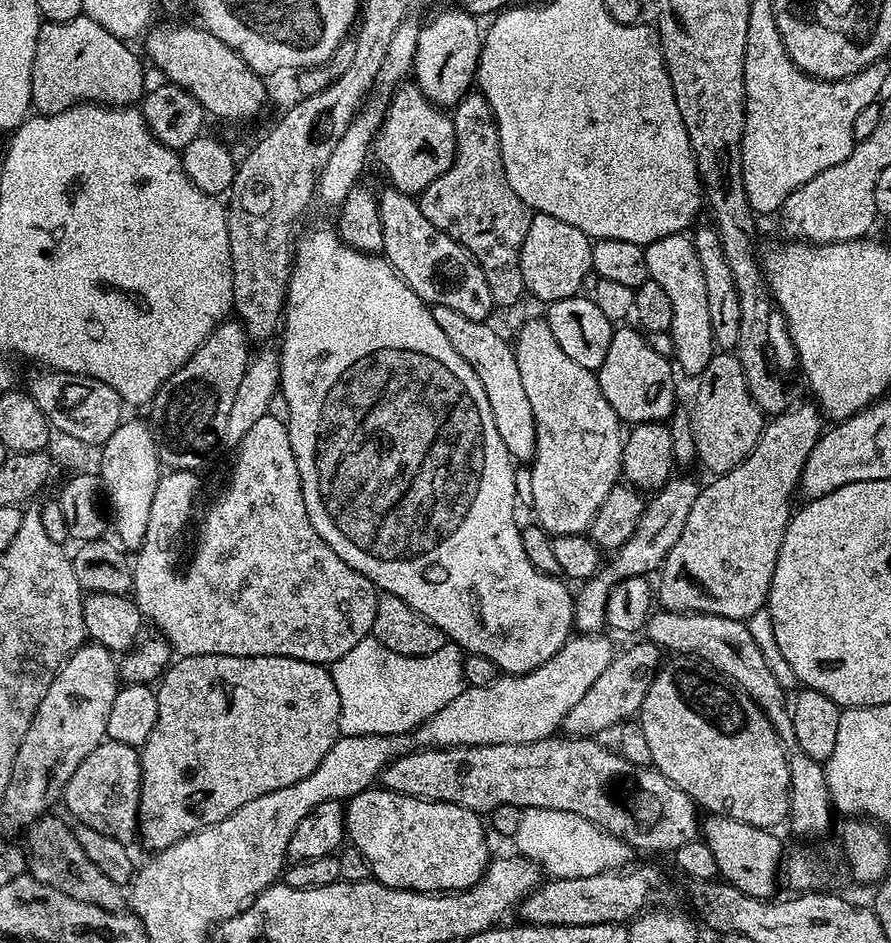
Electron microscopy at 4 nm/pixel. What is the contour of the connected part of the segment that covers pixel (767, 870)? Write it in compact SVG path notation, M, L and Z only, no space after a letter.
M705 815L702 820L702 838L714 853L723 883L732 884L748 896L768 898L776 888L776 875L782 872L780 840L775 831L758 826L746 826L724 816Z

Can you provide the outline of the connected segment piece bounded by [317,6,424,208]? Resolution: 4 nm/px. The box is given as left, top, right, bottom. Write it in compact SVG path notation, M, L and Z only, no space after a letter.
M414 6L407 12L406 17L398 24L398 29L394 32L393 41L390 42L389 49L386 50L385 61L378 70L378 76L375 78L375 86L371 94L367 97L361 109L356 113L342 134L341 141L334 146L334 151L330 154L327 166L323 168L320 180L317 184L317 197L324 203L337 207L346 198L350 190L359 185L359 180L366 160L375 143L376 135L381 128L381 122L388 111L388 104L391 100L392 93L397 86L407 79L411 73L413 56L417 53L418 38L421 37L421 30L424 25L424 17L420 7Z

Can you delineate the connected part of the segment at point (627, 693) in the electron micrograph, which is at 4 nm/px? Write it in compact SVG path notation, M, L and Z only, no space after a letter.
M651 642L632 644L625 652L617 651L612 657L610 666L602 670L602 675L596 679L594 686L582 694L582 699L566 714L562 732L568 738L596 738L607 728L631 721L639 713L642 702L650 690L657 673L662 667L662 649Z

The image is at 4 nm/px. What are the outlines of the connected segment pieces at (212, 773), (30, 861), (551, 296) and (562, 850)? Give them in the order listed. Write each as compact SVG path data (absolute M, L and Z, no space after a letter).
M226 654L180 656L158 680L156 697L158 698L158 722L154 722L154 730L150 730L150 738L139 749L141 815L138 825L138 840L139 843L142 842L146 847L152 848L153 853L174 846L182 838L186 838L214 822L222 822L222 818L230 818L230 814L234 814L234 810L242 810L242 806L246 806L246 802L254 802L254 798L262 798L262 794L270 794L274 790L294 786L294 782L302 782L302 778L306 778L306 774L314 774L318 762L322 762L322 758L326 758L326 750L330 750L330 746L334 746L334 742L342 735L338 686L334 686L331 671L325 665L302 662L298 658L227 656Z
M45 814L27 829L29 848L26 848L26 868L38 882L54 886L54 890L62 890L62 894L70 894L70 898L78 898L78 902L90 902L90 906L98 906L107 912L119 912L126 904L125 885L110 882L90 858L78 846L78 838L67 819L59 820L53 814Z
M535 213L530 226L526 230L526 242L522 242L520 265L522 278L529 297L537 296L543 302L561 300L577 295L584 287L584 280L592 272L593 241L578 226L570 226L570 222L562 222L562 218L554 218L550 214Z
M523 809L514 843L519 855L535 862L549 877L558 880L590 878L599 872L619 870L634 856L633 849L624 840L603 832L594 822L566 810Z

